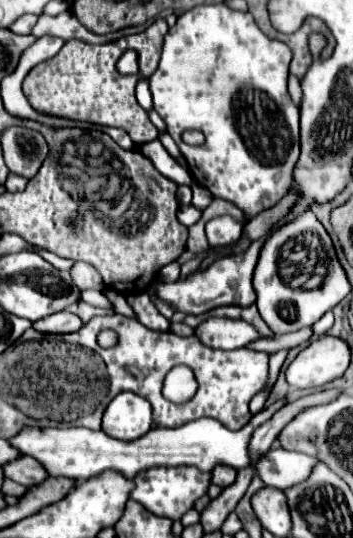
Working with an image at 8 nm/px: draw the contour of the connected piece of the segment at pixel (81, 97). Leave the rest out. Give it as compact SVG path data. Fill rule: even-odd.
M157 17L157 21L153 21L145 31L121 37L107 45L89 45L79 39L71 39L53 59L29 71L23 81L23 93L33 105L33 109L43 115L65 117L93 125L121 127L129 133L135 145L153 141L157 139L159 131L149 121L145 109L137 103L135 85L139 77L149 77L157 69L159 55L163 49L163 37L168 30L165 19ZM127 49L133 49L137 53L139 75L121 75L117 71L117 61Z

